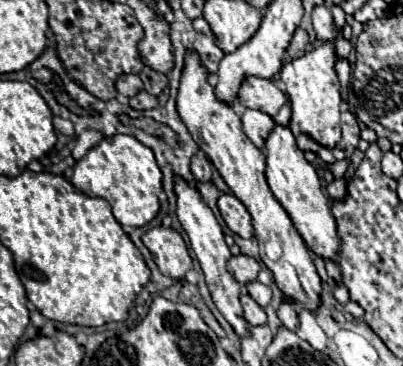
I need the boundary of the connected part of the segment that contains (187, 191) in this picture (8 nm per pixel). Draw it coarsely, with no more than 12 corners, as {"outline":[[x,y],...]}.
{"outline":[[174,179],[178,219],[212,301],[238,337],[250,337],[240,283],[214,213]]}

